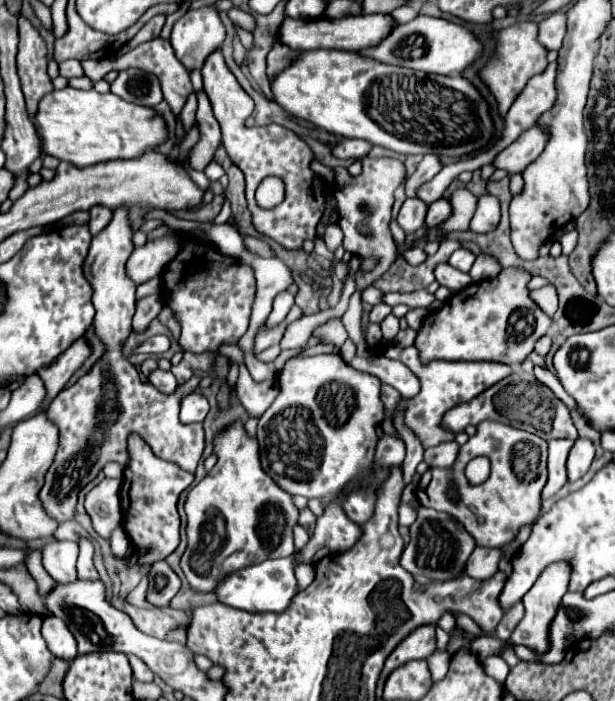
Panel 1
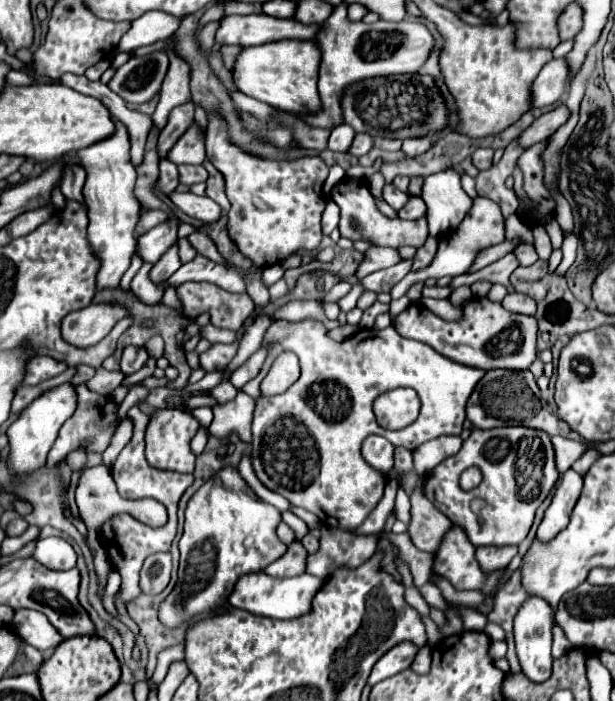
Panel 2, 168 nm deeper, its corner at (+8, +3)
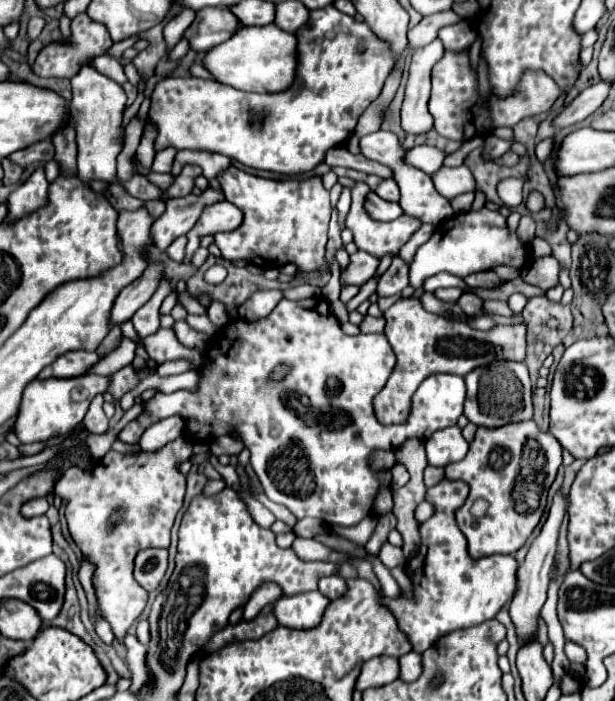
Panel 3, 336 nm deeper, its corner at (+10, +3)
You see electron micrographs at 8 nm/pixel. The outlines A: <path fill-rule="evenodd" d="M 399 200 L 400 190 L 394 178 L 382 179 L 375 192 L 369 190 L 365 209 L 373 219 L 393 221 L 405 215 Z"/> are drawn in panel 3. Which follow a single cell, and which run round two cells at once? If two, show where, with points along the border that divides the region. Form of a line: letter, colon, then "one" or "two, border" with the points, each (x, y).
A: two, border (374, 192), (386, 200), (397, 202)

